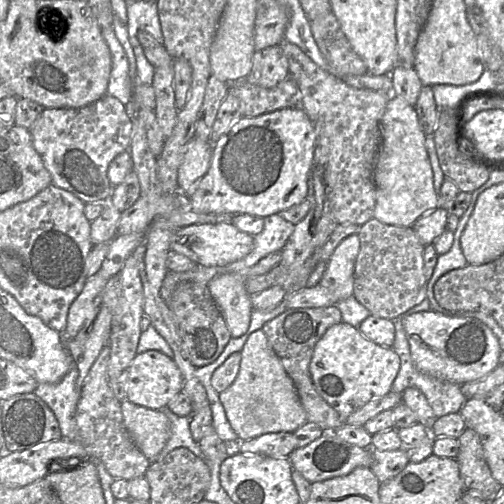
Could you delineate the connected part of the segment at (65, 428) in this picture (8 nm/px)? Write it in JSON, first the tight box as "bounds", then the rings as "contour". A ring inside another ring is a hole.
{"bounds":[34,365,81,441],"contour":[[[71,365],[65,376],[56,383],[42,383],[37,386],[34,393],[53,412],[58,421],[62,437],[77,441],[77,427],[75,414],[81,389],[76,380],[78,370]]]}

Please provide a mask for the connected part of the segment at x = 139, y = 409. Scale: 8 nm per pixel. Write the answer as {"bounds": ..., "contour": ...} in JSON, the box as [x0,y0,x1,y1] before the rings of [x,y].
{"bounds":[121,400,171,460],"contour":[[[124,400],[121,411],[128,433],[140,451],[157,460],[171,435],[170,422],[161,410],[152,410]]]}

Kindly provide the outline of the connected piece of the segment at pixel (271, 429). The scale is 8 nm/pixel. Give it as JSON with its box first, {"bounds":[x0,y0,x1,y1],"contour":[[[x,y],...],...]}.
{"bounds":[219,330,307,441],"contour":[[[262,330],[249,335],[241,354],[236,379],[219,393],[226,417],[238,440],[247,441],[269,433],[293,433],[303,426],[307,415],[296,387]]]}

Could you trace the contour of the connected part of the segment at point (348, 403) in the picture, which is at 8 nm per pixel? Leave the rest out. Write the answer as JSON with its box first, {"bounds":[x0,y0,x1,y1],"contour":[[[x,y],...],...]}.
{"bounds":[309,322,400,419],"contour":[[[340,322],[331,326],[315,345],[309,370],[313,384],[319,395],[345,419],[370,400],[391,391],[392,384],[400,368],[400,358],[392,347],[382,347],[365,338],[358,327]]]}

